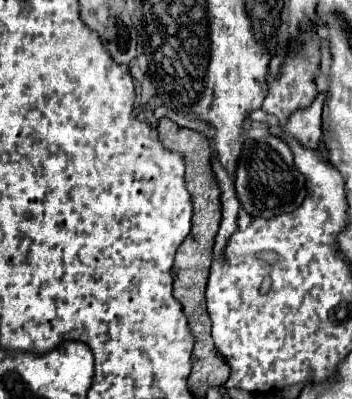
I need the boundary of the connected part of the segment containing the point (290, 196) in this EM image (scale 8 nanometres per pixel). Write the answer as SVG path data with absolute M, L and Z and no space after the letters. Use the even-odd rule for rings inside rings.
M264 136L260 140L244 142L236 168L236 194L242 208L252 218L274 218L294 212L302 204L306 188L302 172L298 172L298 168L294 166L288 144L276 136Z

